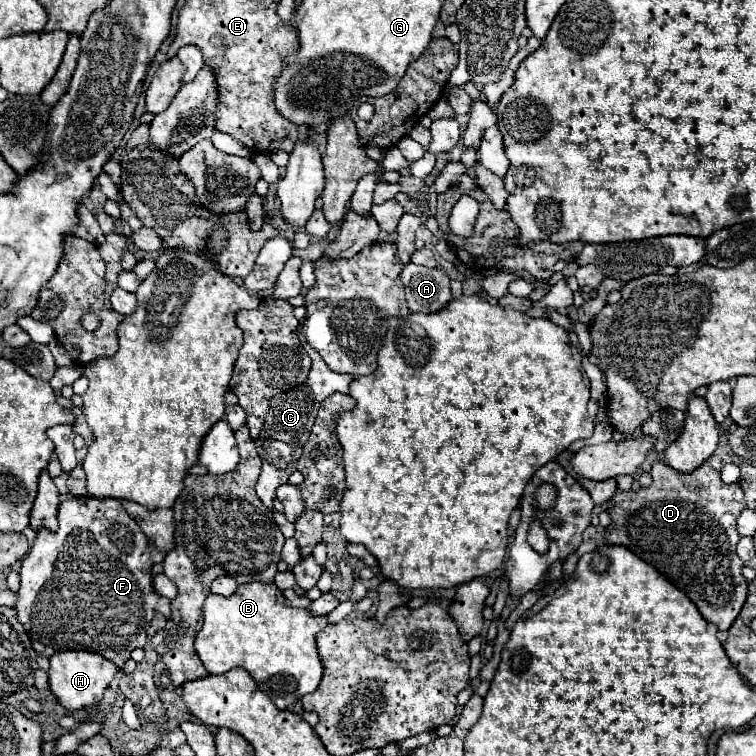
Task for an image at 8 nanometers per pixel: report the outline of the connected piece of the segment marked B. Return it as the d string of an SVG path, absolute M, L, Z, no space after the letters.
M246 583L238 585L238 589L230 597L210 595L202 607L204 623L196 635L196 653L204 663L210 675L222 675L234 667L242 667L250 673L250 677L258 683L258 687L270 695L278 709L290 709L300 697L318 689L324 667L318 659L316 635L326 627L326 617L312 617L308 609L294 609L284 605L284 593L274 585L264 583Z

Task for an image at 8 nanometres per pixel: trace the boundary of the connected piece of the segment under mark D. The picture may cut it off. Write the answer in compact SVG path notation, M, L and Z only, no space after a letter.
M656 461L652 465L650 475L652 485L646 489L638 489L636 493L616 491L616 495L612 497L614 505L608 511L612 523L610 527L606 527L604 537L610 545L624 545L634 555L658 569L670 583L674 583L690 597L690 601L698 607L698 611L708 623L714 623L720 631L728 631L748 595L748 583L742 577L744 563L734 551L736 543L740 541L740 535L736 531L736 519L746 509L744 491L740 483L724 485L720 479L720 471L712 469L708 463L700 465L692 473L680 473L668 467L666 463Z

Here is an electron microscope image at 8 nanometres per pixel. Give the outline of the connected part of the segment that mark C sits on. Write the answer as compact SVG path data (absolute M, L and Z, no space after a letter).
M314 353L310 357L312 357L312 369L310 369L306 383L302 383L294 391L278 395L278 399L272 401L270 415L266 417L266 427L260 439L256 441L256 449L262 459L262 473L256 483L256 493L268 509L274 509L272 501L276 499L276 489L288 483L288 477L296 471L296 463L302 455L302 445L306 443L306 437L310 435L310 429L318 413L318 405L326 399L326 391L328 393L338 393L338 391L348 393L348 385L354 381L352 375L330 373L330 377L326 377L326 363L320 359L320 355Z

